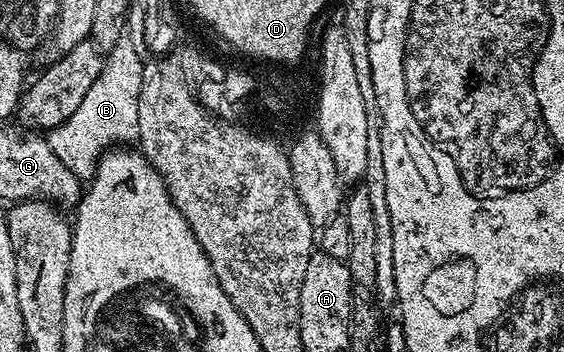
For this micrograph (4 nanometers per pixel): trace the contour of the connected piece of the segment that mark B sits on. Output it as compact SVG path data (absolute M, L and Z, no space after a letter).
M125 28L114 47L107 50L103 70L90 90L86 91L81 106L47 134L46 140L51 150L82 179L93 176L97 162L110 148L128 145L138 139L138 97L141 94L144 70L144 59L138 51L139 46Z

